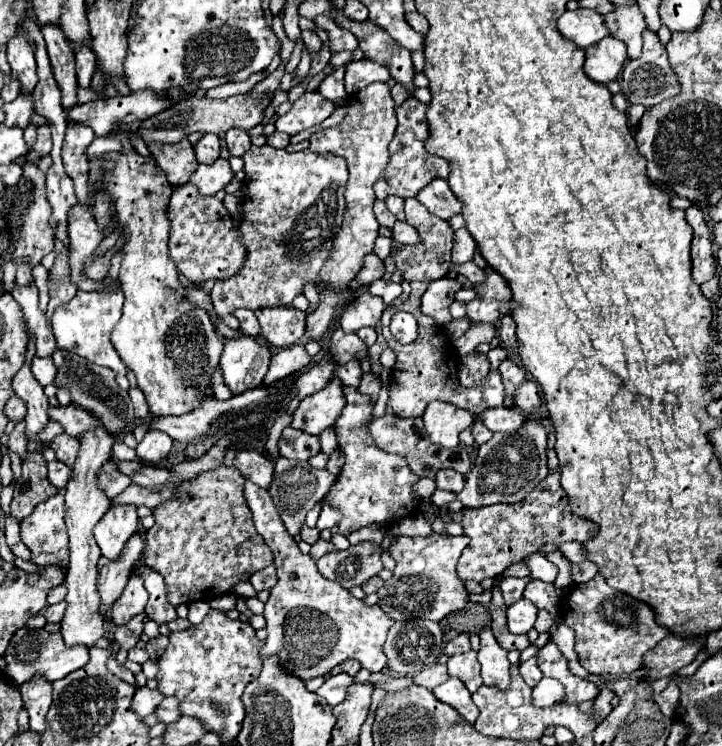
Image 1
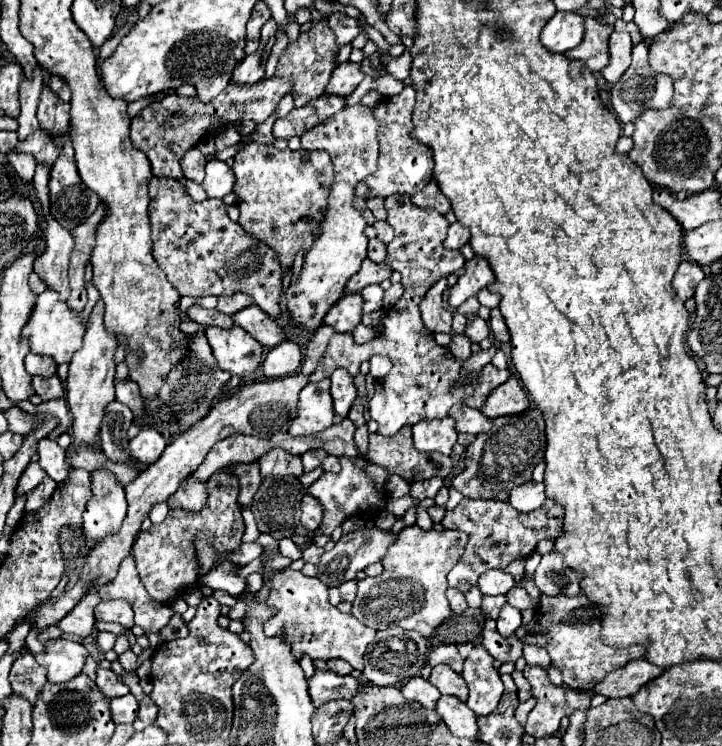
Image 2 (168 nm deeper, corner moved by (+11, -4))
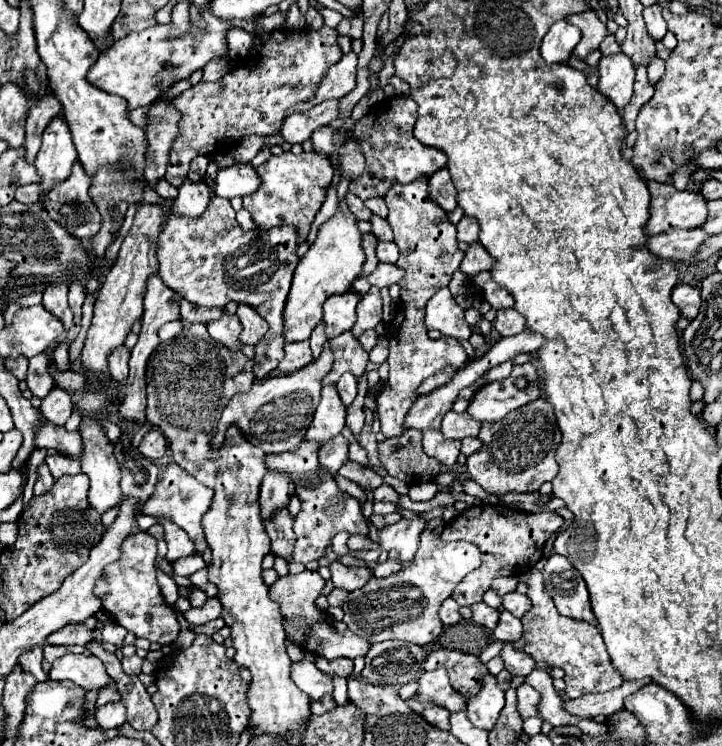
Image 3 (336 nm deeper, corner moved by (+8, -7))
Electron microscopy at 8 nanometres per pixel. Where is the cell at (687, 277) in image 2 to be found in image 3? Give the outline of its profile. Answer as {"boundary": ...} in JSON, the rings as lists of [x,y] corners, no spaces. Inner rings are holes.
{"boundary":[[[679,283],[673,289],[673,303],[681,309],[681,315],[687,319],[695,319],[699,307],[701,307],[701,289],[695,285],[683,285]]]}

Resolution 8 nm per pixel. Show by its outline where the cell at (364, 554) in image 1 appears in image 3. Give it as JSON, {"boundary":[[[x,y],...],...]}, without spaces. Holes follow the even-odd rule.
{"boundary":[[[421,517],[413,519],[401,519],[395,525],[387,525],[379,529],[379,549],[391,551],[395,549],[403,561],[411,561],[417,547],[419,547],[419,535],[425,527],[425,521]]]}

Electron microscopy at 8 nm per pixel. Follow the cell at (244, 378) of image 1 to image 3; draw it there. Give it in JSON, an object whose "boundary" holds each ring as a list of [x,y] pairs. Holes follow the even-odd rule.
{"boundary":[[[223,315],[219,321],[209,323],[207,325],[209,335],[213,339],[217,339],[221,345],[225,345],[231,351],[241,351],[241,341],[239,341],[239,333],[241,333],[241,323],[235,315]]]}

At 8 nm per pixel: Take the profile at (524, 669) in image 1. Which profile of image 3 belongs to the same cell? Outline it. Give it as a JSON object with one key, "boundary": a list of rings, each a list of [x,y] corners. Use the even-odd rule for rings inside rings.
{"boundary":[[[523,683],[523,685],[517,687],[517,699],[519,699],[519,713],[521,713],[521,717],[537,715],[539,693],[529,683]]]}

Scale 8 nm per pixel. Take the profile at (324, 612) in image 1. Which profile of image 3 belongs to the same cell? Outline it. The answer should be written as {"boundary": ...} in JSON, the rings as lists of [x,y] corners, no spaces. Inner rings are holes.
{"boundary":[[[305,569],[297,577],[295,575],[279,577],[279,585],[271,585],[269,595],[281,603],[281,611],[285,615],[287,639],[293,641],[295,645],[299,645],[303,651],[325,657],[329,661],[339,659],[339,657],[347,657],[347,659],[365,657],[371,643],[367,639],[351,633],[343,621],[333,619],[329,613],[325,613],[317,607],[315,599],[321,595],[323,587],[325,587],[323,577],[317,571],[309,571],[309,569]]]}

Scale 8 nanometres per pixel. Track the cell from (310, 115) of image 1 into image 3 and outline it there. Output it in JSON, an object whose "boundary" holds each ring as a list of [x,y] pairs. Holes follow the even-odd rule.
{"boundary":[[[327,99],[309,111],[293,113],[285,119],[281,127],[281,135],[287,143],[303,143],[311,137],[311,133],[323,125],[329,125],[339,115],[339,99]]]}

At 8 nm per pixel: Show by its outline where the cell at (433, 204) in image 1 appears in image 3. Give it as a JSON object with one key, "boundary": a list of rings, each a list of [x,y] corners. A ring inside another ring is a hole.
{"boundary":[[[439,169],[435,175],[429,177],[429,199],[433,203],[437,203],[443,211],[453,211],[457,207],[455,203],[455,187],[449,179],[449,171],[447,169]]]}

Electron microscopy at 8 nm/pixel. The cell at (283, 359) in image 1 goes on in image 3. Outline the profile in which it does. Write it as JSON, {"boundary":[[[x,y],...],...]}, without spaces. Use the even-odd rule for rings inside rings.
{"boundary":[[[301,341],[301,343],[287,343],[285,347],[285,357],[279,361],[277,371],[283,375],[295,373],[301,367],[309,365],[313,361],[311,357],[311,349],[309,349],[309,341]]]}

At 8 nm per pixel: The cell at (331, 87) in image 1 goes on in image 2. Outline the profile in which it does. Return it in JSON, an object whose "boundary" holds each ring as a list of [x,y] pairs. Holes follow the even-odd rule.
{"boundary":[[[330,14],[328,16],[328,24],[336,32],[338,46],[352,42],[360,34],[360,26],[358,26],[356,18],[350,18],[346,14]]]}

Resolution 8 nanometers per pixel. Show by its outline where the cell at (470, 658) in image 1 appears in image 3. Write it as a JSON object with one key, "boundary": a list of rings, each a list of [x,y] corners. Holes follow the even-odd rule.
{"boundary":[[[437,669],[437,671],[431,671],[431,673],[423,673],[419,677],[417,695],[423,701],[433,701],[437,705],[447,707],[451,713],[465,711],[465,707],[467,707],[465,695],[451,687],[451,681],[449,681],[449,675],[447,675],[445,669]]]}

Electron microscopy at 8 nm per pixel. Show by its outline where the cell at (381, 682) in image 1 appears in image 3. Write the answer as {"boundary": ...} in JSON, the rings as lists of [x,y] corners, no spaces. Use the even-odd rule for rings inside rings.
{"boundary":[[[299,661],[293,663],[293,679],[301,691],[305,691],[311,699],[321,699],[323,695],[333,695],[333,677],[321,673],[315,663]]]}

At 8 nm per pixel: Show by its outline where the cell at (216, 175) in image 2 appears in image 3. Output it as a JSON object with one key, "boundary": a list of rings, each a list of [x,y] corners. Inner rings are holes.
{"boundary":[[[247,163],[231,165],[217,171],[215,177],[215,195],[223,199],[243,197],[259,187],[259,177],[255,175],[253,167]]]}

